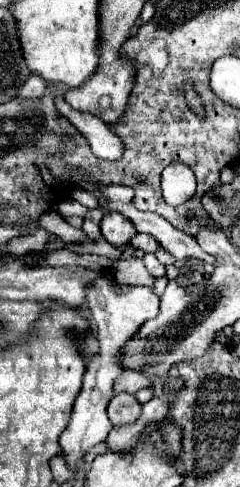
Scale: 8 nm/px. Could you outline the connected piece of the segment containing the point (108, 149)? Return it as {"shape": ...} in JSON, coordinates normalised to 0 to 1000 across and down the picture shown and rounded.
{"shape":[[[233,191],[233,224],[367,285],[375,306],[408,326],[483,331],[500,326],[500,318],[517,318],[508,285],[475,269],[458,269],[458,261],[433,248],[417,248],[408,240],[367,240],[350,232],[300,228],[300,220],[242,191]]]}

